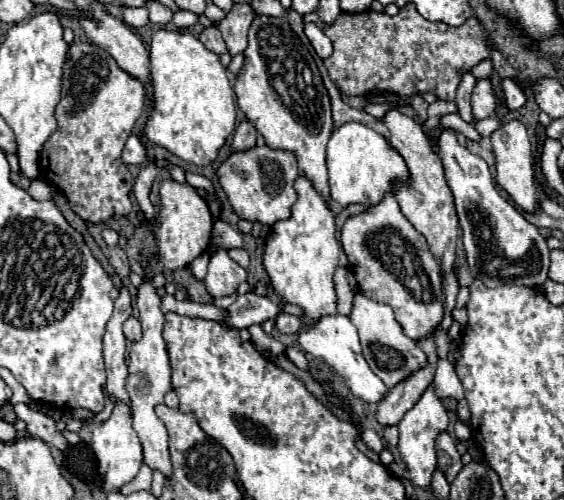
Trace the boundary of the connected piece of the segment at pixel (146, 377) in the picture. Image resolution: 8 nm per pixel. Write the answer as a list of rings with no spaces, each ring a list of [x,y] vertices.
[[[144,275],[144,281],[138,287],[138,295],[136,295],[136,307],[138,307],[138,315],[140,315],[144,335],[142,335],[140,341],[132,343],[126,389],[128,389],[130,401],[132,401],[132,405],[130,405],[132,427],[138,433],[138,439],[140,439],[142,449],[144,449],[144,463],[154,471],[160,471],[166,479],[170,479],[172,465],[170,465],[170,455],[168,455],[168,435],[166,435],[164,423],[154,413],[156,405],[160,405],[164,401],[164,395],[172,389],[168,351],[166,351],[166,343],[162,339],[164,313],[162,313],[160,305],[162,305],[162,301],[160,301],[160,295],[156,293],[156,287],[152,285],[152,279],[148,275]]]

